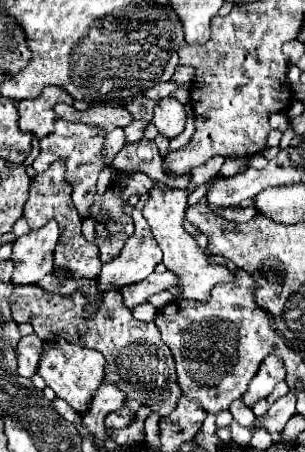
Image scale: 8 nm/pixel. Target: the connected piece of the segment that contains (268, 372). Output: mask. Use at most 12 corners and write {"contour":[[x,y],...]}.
{"contour":[[270,354],[260,364],[242,402],[252,408],[286,378],[284,362]]}

